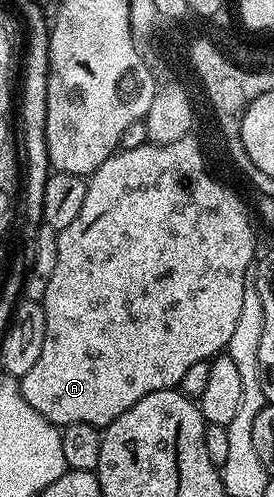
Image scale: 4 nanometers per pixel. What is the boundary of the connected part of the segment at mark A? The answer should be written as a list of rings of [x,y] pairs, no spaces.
[[[189,135],[175,142],[170,142],[167,145],[147,143],[140,147],[132,147],[131,149],[119,148],[108,159],[104,159],[104,163],[100,163],[100,167],[96,167],[96,171],[90,174],[86,181],[86,190],[90,192],[90,197],[84,195],[84,203],[76,215],[78,221],[72,219],[72,223],[68,223],[68,227],[64,227],[59,232],[58,250],[56,251],[56,271],[52,271],[52,279],[48,279],[48,291],[41,302],[44,307],[44,323],[46,324],[44,348],[40,351],[40,359],[36,359],[36,364],[30,368],[28,375],[20,378],[22,394],[28,403],[28,407],[32,407],[41,417],[50,421],[53,425],[59,427],[71,425],[72,423],[88,423],[89,425],[99,427],[111,425],[113,421],[120,419],[120,415],[124,415],[124,411],[128,411],[128,407],[132,407],[132,403],[140,403],[140,399],[144,399],[144,395],[152,395],[152,391],[178,387],[190,367],[195,366],[196,363],[200,363],[201,361],[209,362],[211,359],[219,356],[225,350],[226,344],[232,339],[232,330],[235,329],[236,322],[240,320],[240,310],[244,304],[244,279],[251,272],[252,266],[256,261],[256,252],[254,253],[254,229],[250,226],[250,217],[246,214],[246,209],[242,206],[241,199],[232,190],[225,189],[206,170],[206,161],[202,158],[202,149],[193,139],[194,137]]]

